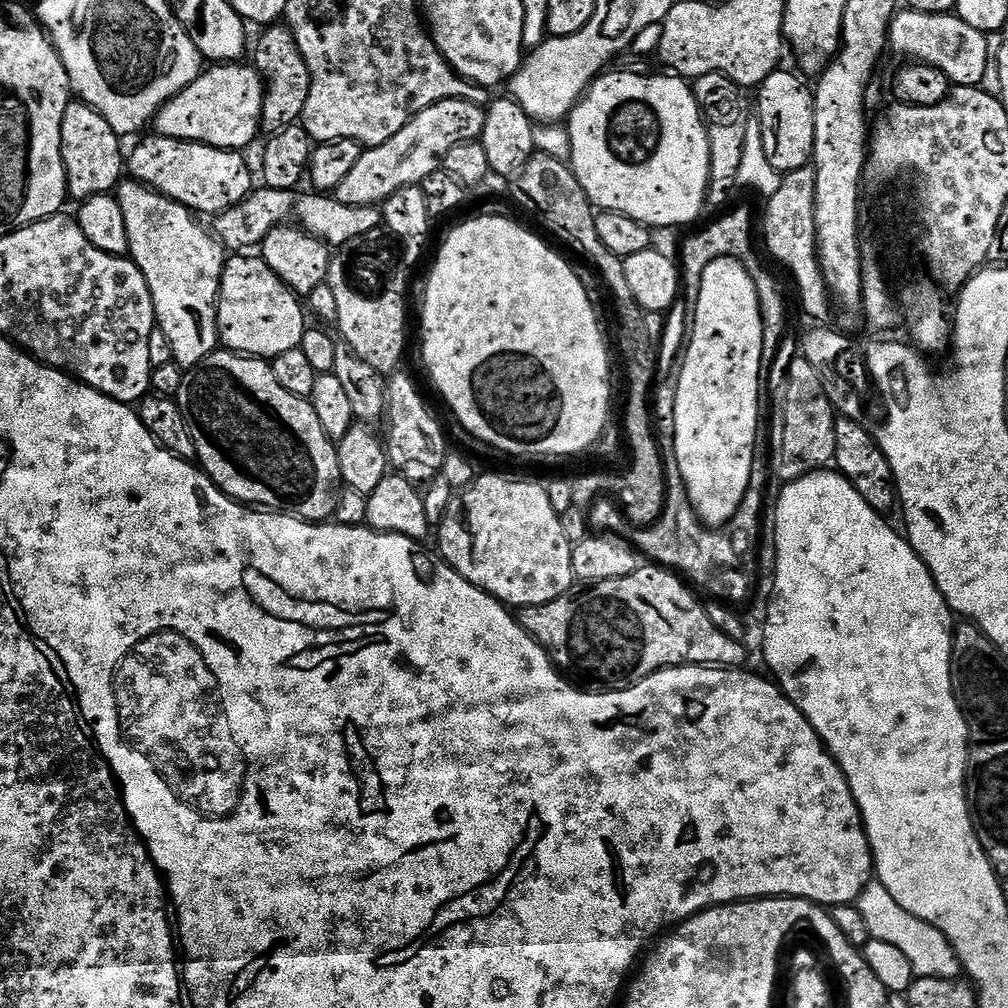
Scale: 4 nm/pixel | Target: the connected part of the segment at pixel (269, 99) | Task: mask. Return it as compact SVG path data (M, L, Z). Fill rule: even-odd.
M277 22L265 27L260 41L255 41L256 61L254 67L264 82L264 101L260 115L260 127L265 133L280 132L297 123L306 110L306 98L310 98L310 74L306 58L298 50L298 42L291 28Z

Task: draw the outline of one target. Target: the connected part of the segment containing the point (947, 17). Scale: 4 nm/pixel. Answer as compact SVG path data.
M901 10L893 16L891 24L888 25L888 42L891 51L896 51L900 56L908 56L904 58L909 61L929 64L942 70L942 74L946 74L952 82L980 82L986 69L987 38L985 33L974 30L974 26L966 26L966 22L962 22L955 14L926 14Z

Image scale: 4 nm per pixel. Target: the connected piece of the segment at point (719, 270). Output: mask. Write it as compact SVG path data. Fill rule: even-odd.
M717 255L704 267L704 273L700 279L696 292L696 309L690 312L690 331L686 336L686 347L682 352L680 362L680 377L678 378L678 390L674 402L674 434L671 444L676 447L678 454L678 470L682 470L682 482L688 491L688 502L691 511L696 513L697 520L712 530L719 530L730 523L734 514L742 506L742 498L746 498L746 490L750 486L754 458L758 455L756 448L756 435L760 432L760 363L765 363L766 358L762 354L762 314L760 313L760 299L753 273L744 269L740 260L732 256Z

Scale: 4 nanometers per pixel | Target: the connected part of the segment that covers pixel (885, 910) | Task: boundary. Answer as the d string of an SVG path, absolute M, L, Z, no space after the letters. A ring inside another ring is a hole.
M869 882L860 891L858 907L862 914L862 922L866 922L868 936L872 940L882 942L886 946L895 946L910 962L913 977L929 976L943 980L955 980L961 975L960 960L954 954L946 934L926 922L922 918L914 918L910 910L902 910L894 898L890 898L890 890L879 882Z

